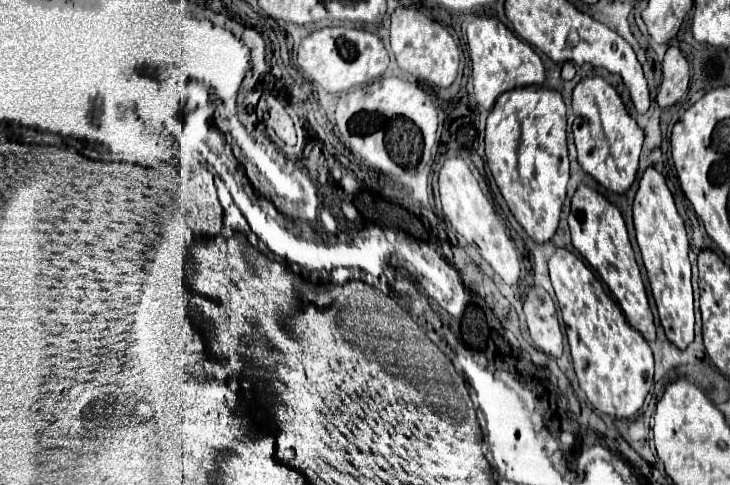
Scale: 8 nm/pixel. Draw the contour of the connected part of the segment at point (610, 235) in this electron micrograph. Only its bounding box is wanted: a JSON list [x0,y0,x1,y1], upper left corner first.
[568,185,656,341]

